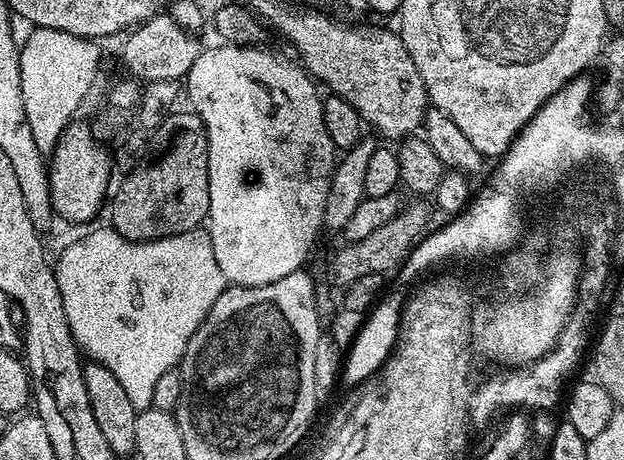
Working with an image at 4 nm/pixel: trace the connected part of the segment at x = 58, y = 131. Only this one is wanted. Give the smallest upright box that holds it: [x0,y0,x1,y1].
[19,27,100,153]

